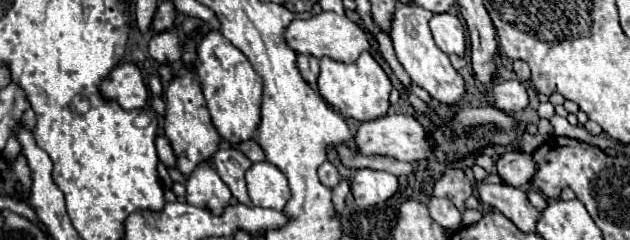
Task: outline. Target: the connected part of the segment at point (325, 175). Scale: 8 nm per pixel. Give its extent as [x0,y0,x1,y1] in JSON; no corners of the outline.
[318,162,342,188]

